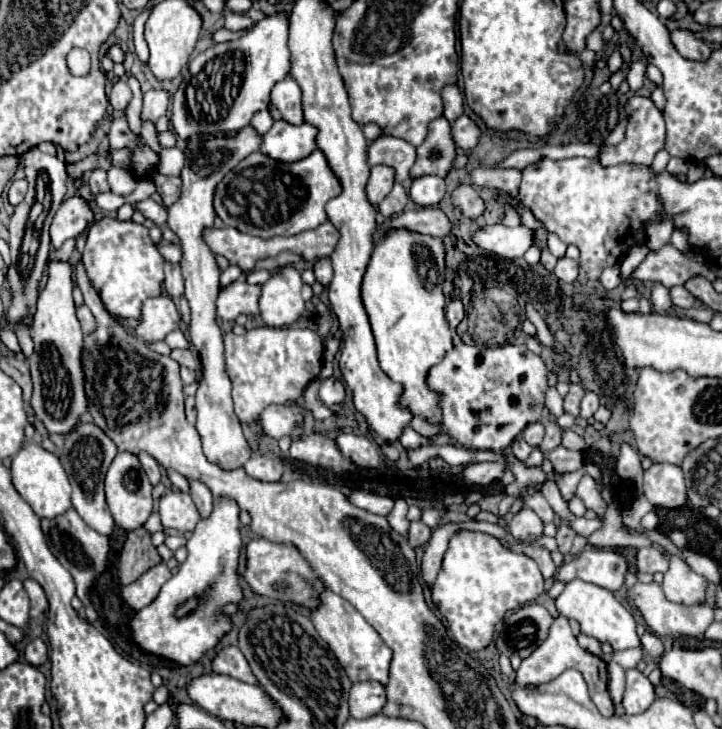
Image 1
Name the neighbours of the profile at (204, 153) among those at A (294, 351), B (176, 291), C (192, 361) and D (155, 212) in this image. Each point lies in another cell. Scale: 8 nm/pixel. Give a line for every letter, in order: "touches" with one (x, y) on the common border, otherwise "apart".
A: touches (230, 380)
B: touches (182, 278)
C: touches (198, 356)
D: touches (167, 216)

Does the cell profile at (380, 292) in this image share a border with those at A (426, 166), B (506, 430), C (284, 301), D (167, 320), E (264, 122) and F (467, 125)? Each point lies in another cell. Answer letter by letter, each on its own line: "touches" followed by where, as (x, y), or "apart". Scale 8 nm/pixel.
A: apart
B: touches (435, 390)
C: apart
D: apart
E: apart
F: apart

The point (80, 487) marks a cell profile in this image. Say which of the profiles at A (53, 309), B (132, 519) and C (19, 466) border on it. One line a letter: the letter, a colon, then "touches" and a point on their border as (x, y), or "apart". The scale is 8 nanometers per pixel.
A: touches (71, 430)
B: touches (105, 494)
C: touches (68, 480)

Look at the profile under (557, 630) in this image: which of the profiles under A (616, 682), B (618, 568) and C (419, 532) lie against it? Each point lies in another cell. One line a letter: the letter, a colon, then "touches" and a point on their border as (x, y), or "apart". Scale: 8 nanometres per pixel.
A: touches (607, 688)
B: apart
C: apart

